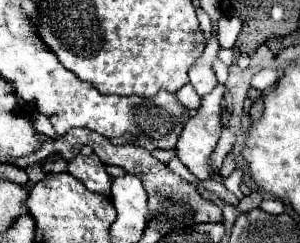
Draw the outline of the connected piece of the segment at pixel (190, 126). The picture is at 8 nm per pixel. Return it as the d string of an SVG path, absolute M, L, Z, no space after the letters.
M218 84L210 94L206 94L202 98L198 112L184 124L184 130L182 130L178 144L176 144L178 158L182 160L182 164L190 172L194 172L194 176L198 180L208 180L208 178L214 176L214 168L210 166L210 154L216 148L220 132L222 132L222 96L224 96L224 86Z

